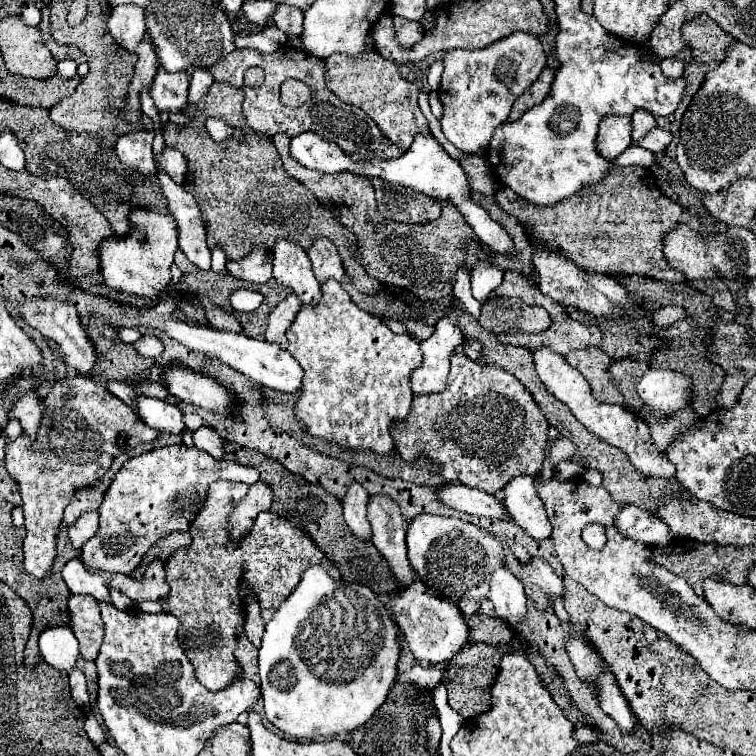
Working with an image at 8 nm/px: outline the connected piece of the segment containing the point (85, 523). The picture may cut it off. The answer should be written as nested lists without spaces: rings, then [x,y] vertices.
[[[87,511],[81,515],[73,525],[69,525],[69,541],[75,549],[81,549],[97,531],[99,527],[99,513],[97,511]]]

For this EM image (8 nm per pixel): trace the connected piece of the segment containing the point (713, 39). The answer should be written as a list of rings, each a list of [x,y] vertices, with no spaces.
[[[705,15],[693,19],[691,23],[685,23],[683,37],[693,53],[693,59],[699,63],[721,63],[725,59],[727,49],[735,43],[735,39],[721,31],[721,27],[707,19]]]

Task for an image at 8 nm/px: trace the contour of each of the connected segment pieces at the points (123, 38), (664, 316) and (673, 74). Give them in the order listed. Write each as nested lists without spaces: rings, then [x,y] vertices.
[[[121,5],[111,11],[107,27],[115,41],[135,53],[137,43],[145,37],[145,13],[137,5]]]
[[[663,307],[663,309],[655,311],[655,313],[651,313],[649,317],[651,317],[653,323],[657,323],[659,327],[669,327],[669,325],[673,325],[675,321],[683,319],[683,317],[685,317],[685,311],[683,311],[681,307]]]
[[[679,57],[663,59],[663,61],[661,61],[661,69],[665,71],[665,75],[667,75],[669,79],[677,79],[677,77],[683,75],[683,71],[685,71],[685,63],[683,63],[683,59],[679,59]]]

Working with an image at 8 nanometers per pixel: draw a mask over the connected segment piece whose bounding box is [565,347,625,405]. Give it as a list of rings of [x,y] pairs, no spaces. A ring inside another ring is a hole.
[[[599,347],[571,351],[565,355],[565,361],[583,373],[597,401],[625,405],[619,387],[615,387],[613,381],[609,381],[609,365],[613,363],[613,359],[605,351],[601,351]]]

